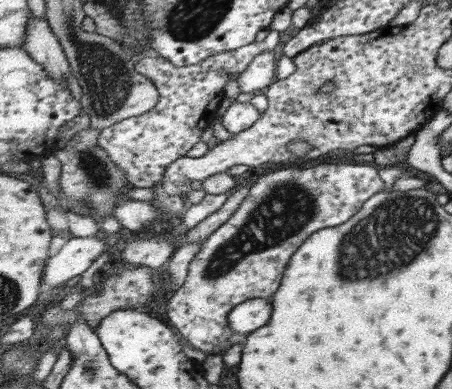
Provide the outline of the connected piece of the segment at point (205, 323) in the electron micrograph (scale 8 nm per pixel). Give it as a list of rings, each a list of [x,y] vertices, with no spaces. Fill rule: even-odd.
[[[374,162],[359,165],[325,163],[309,169],[291,167],[256,176],[243,205],[200,247],[201,251],[189,267],[187,281],[165,307],[165,315],[168,315],[168,320],[184,337],[185,342],[205,354],[221,355],[229,348],[231,345],[227,341],[234,333],[229,324],[230,313],[248,299],[271,298],[281,287],[291,258],[302,247],[302,243],[319,230],[345,224],[363,208],[363,203],[387,190],[379,177],[380,168]]]

